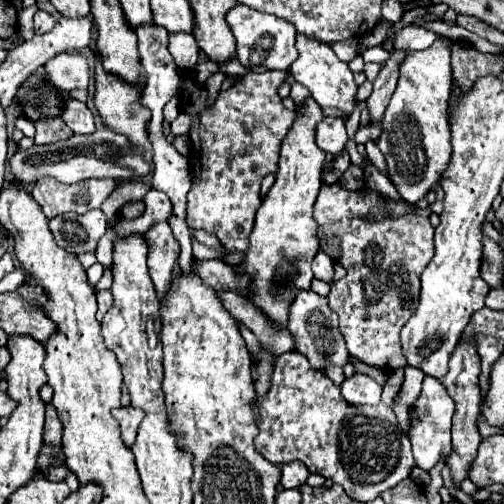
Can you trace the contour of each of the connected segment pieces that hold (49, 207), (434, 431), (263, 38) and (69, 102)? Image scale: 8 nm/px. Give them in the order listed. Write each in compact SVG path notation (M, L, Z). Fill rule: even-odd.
M93 178L69 186L55 180L39 180L31 196L39 202L47 218L55 218L65 212L85 214L93 208L101 208L115 186L117 182L111 178Z
M425 376L423 380L423 390L421 396L415 400L415 412L417 412L417 420L411 422L411 432L409 432L409 440L413 446L413 456L415 456L415 464L423 470L431 470L437 460L441 458L443 452L449 452L451 448L451 416L453 416L453 400L449 400L441 380L433 378L433 376Z
M235 4L225 18L237 40L237 58L251 72L289 70L289 66L297 60L297 48L295 48L297 30L293 28L291 22L267 12L259 12L245 4Z
M65 96L63 108L61 108L61 118L63 118L63 122L65 122L75 134L91 134L91 132L95 130L91 110L89 110L83 102L77 102L77 100L73 100L73 98L67 98L67 96Z

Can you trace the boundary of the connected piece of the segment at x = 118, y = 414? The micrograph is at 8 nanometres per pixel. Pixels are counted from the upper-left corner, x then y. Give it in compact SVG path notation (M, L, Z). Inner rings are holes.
M129 406L129 408L119 408L119 410L113 410L113 416L115 420L119 422L119 428L121 428L121 438L125 442L127 448L133 446L135 438L137 438L137 430L139 430L139 424L143 420L143 412Z

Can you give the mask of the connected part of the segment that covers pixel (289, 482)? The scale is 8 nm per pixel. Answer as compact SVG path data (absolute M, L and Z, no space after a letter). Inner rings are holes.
M297 460L283 464L281 470L283 470L283 476L281 476L283 488L299 488L309 478L309 468L303 462L297 462Z

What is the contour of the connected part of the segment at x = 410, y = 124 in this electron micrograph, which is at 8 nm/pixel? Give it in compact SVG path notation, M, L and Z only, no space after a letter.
M437 36L437 40L421 52L409 52L399 64L399 82L387 106L377 146L385 154L395 188L409 204L415 204L433 188L449 162L451 136L445 112L451 84L451 40L447 36Z

